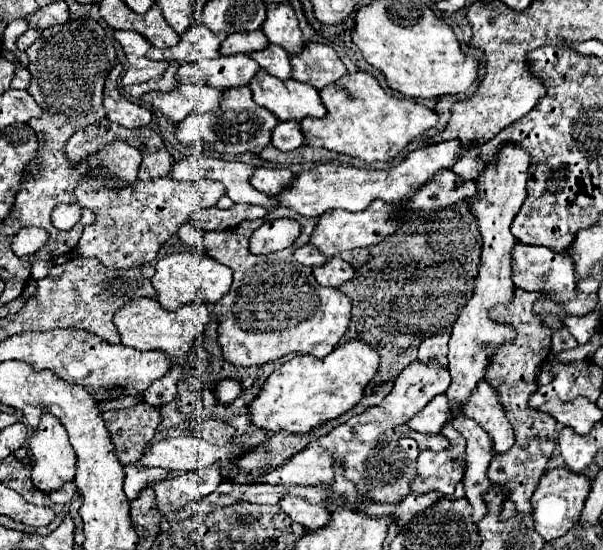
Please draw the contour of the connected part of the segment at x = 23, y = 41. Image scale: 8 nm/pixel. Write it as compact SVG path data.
M28 29L24 35L18 37L18 41L16 41L18 49L20 49L20 51L26 51L26 49L28 49L28 47L30 47L30 45L40 37L40 35L42 35L42 33L36 31L36 29Z

